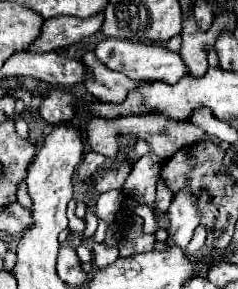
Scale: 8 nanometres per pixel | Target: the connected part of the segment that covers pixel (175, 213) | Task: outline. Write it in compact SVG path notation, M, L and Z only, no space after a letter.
M179 191L169 207L167 219L169 219L169 231L167 231L167 241L165 247L173 249L185 249L187 243L193 237L195 227L199 225L199 213L195 207L195 197L189 191Z

